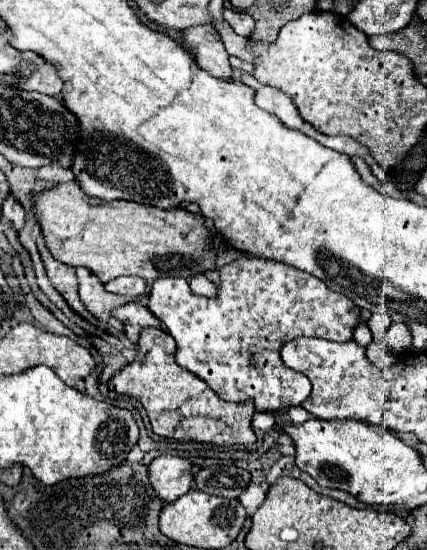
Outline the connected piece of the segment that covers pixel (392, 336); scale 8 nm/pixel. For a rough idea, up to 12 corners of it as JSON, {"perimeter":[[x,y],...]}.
{"perimeter":[[391,324],[385,340],[391,350],[401,352],[411,346],[405,324]]}

